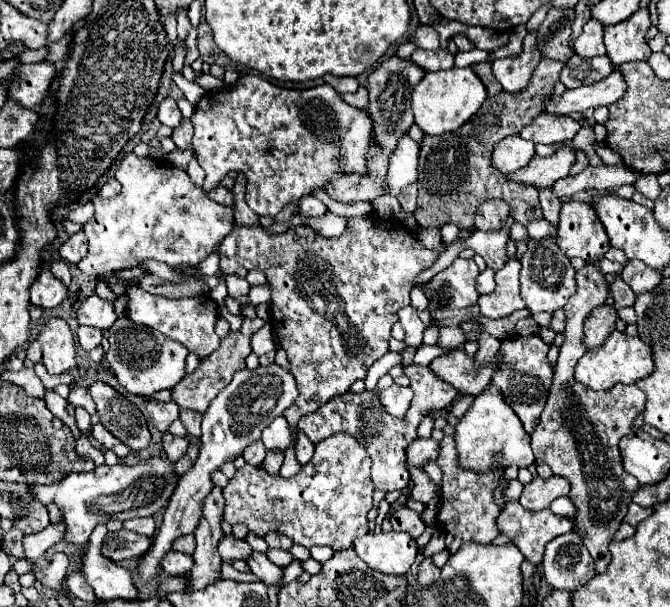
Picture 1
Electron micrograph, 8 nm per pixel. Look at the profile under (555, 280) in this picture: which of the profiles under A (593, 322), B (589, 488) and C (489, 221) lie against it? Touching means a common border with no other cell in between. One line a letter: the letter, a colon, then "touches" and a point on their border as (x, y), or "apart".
A: apart
B: touches (575, 289)
C: apart

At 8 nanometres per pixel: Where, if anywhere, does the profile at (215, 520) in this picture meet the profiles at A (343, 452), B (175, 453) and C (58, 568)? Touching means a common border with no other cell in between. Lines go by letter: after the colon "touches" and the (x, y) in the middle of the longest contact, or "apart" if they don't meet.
A: touches (224, 503)
B: apart
C: apart

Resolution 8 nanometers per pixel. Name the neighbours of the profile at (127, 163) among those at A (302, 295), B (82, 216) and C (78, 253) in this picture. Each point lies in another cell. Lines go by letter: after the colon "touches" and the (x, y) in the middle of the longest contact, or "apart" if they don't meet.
A: touches (223, 238)
B: touches (93, 214)
C: touches (87, 245)

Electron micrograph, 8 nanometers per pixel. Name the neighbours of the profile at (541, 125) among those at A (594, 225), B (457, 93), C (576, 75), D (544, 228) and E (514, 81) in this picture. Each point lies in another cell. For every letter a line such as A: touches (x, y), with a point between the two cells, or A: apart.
A: apart
B: apart
C: apart
D: apart
E: apart

